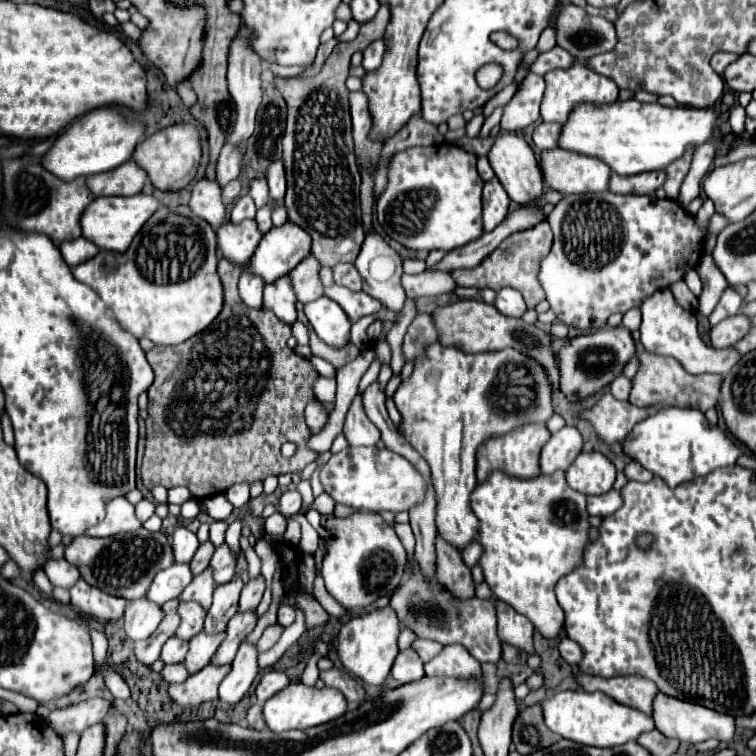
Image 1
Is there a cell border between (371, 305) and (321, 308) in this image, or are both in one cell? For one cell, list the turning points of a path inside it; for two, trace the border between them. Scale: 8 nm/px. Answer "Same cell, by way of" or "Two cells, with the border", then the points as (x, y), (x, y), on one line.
Two cells, with the border (322, 295), (337, 302), (352, 323)

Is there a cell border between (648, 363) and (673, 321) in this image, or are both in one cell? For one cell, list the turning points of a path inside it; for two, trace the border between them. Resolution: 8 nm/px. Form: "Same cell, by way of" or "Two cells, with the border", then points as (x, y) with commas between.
Two cells, with the border (644, 351), (666, 357), (670, 356), (677, 360), (687, 372), (694, 375), (706, 373), (724, 375)

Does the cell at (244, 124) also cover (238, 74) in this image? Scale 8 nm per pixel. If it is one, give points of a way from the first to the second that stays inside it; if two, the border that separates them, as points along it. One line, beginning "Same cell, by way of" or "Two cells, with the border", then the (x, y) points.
Same cell, by way of (242, 99)

